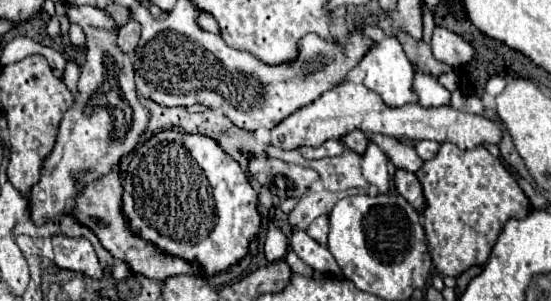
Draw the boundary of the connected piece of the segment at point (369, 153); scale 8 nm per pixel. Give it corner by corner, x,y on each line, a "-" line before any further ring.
374,141
368,143
368,149
362,155
362,175
368,183
376,185
380,193
388,193
390,175
386,167
386,155
380,151
380,147

